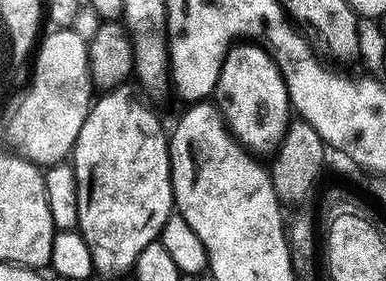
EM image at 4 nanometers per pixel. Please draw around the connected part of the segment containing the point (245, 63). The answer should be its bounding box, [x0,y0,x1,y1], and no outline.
[214,44,290,152]

